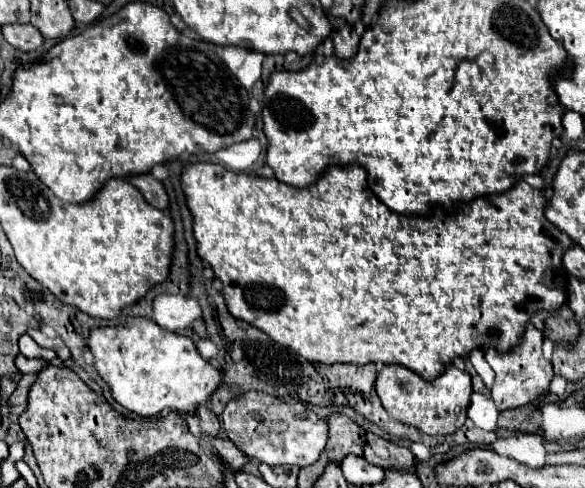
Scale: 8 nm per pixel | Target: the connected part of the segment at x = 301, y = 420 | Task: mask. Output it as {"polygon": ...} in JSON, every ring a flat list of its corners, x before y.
{"polygon":[[255,391,229,401,229,405,221,415,221,423,229,439,243,453,271,467,279,465,307,467,319,459,327,443,327,421,319,419,311,411,311,407]]}

